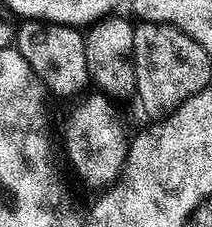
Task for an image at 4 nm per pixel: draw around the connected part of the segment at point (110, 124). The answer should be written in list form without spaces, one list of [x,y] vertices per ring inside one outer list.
[[[95,93],[91,103],[83,103],[71,115],[67,123],[67,159],[71,167],[91,187],[106,188],[114,184],[126,161],[129,144],[128,136],[123,136],[119,124],[116,104],[102,93]]]

